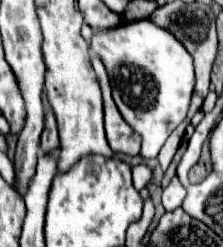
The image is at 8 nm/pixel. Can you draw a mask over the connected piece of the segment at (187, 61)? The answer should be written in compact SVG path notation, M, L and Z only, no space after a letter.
M142 18L136 22L126 22L116 28L96 30L92 36L90 48L92 48L92 52L96 52L96 56L100 56L102 64L106 66L118 110L122 112L124 120L142 136L140 154L144 158L156 158L160 148L164 146L166 138L170 136L170 132L176 130L176 126L186 118L188 108L190 108L192 92L196 86L194 64L192 64L190 52L180 44L180 40L176 40L176 36L172 36L168 30L160 28L158 24L152 24L148 18Z

